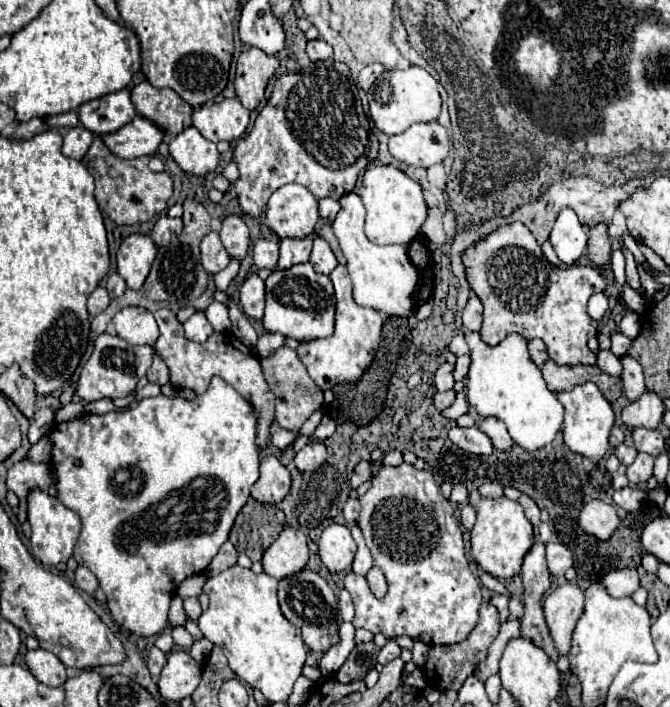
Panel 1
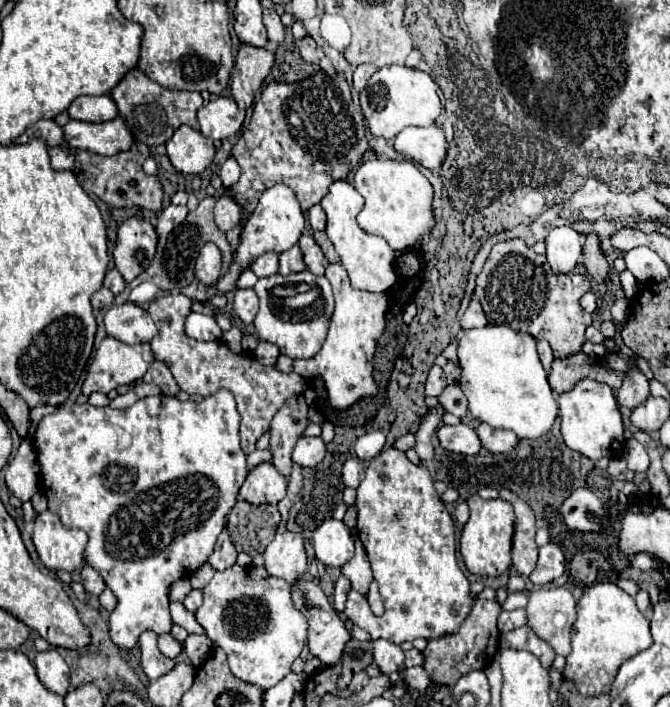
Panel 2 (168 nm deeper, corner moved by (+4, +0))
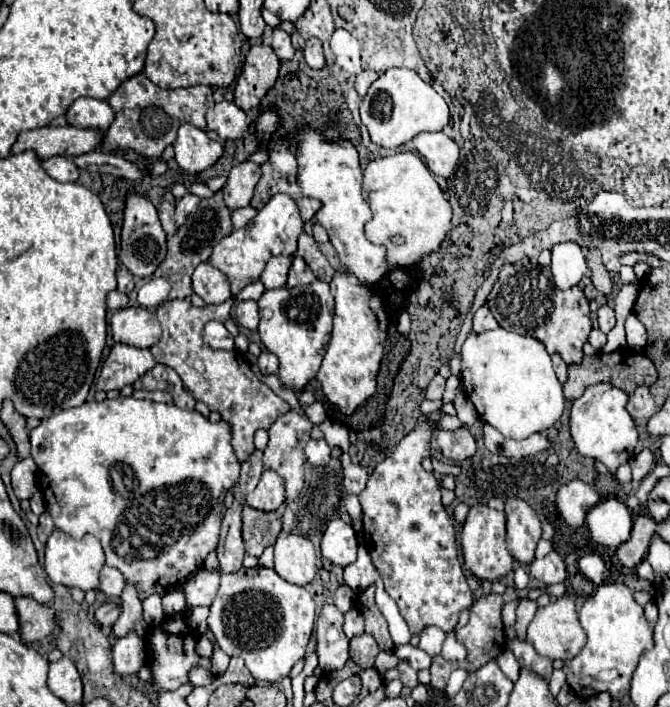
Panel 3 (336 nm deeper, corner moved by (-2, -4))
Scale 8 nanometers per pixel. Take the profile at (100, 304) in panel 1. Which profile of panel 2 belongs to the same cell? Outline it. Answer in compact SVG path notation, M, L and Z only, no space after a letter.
M100 288L100 290L96 290L94 294L92 294L92 308L94 310L98 310L98 308L104 308L104 306L108 306L108 304L112 304L112 298L114 298L114 294L108 290L108 288Z

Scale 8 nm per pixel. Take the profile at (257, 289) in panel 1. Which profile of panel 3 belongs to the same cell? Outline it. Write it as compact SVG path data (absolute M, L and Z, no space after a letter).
M246 300L246 302L238 302L236 306L236 322L248 330L256 330L258 328L258 304L254 300Z

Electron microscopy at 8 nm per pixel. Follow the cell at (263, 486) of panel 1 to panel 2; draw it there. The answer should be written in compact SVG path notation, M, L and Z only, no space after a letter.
M258 464L240 488L240 498L250 504L278 504L286 496L288 480L272 464Z

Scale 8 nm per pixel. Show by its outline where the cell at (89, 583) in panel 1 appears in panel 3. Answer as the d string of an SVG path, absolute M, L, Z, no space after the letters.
M104 566L100 572L100 590L108 596L108 598L118 598L124 590L126 582L124 582L124 574L120 574L120 570L112 568L112 566Z

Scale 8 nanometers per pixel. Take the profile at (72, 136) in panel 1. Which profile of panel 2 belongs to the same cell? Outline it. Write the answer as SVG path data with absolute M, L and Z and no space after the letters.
M60 146L50 148L50 160L52 160L54 170L72 170L74 168L74 154Z

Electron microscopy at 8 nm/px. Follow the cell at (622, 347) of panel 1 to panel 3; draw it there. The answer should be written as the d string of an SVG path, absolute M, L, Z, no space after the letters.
M602 304L602 306L598 308L598 324L600 324L600 330L602 330L604 334L608 334L608 332L614 328L616 318L614 318L614 310L612 310L608 304Z

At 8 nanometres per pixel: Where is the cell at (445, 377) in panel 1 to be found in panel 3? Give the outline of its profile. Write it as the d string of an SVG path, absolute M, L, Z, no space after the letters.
M436 374L430 382L430 386L426 388L426 400L442 400L444 384L446 384L446 380L440 374Z

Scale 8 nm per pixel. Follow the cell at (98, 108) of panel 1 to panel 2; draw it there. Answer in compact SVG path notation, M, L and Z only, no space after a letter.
M108 94L80 96L70 104L68 114L70 118L82 122L108 122L118 116L118 106L114 106L114 100Z

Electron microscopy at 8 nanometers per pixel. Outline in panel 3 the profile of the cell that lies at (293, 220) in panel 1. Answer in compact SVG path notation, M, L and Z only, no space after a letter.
M276 194L268 200L268 204L240 230L232 230L232 234L224 236L214 248L212 258L208 258L208 264L218 268L222 274L226 274L232 294L238 294L244 286L256 282L272 256L292 256L296 252L298 236L302 234L302 218L298 212L296 202L288 194Z

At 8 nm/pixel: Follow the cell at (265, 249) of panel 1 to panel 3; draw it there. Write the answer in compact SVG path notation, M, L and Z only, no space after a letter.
M274 256L268 260L260 282L264 284L264 290L272 290L272 288L282 288L286 284L286 276L288 270L292 266L292 256Z

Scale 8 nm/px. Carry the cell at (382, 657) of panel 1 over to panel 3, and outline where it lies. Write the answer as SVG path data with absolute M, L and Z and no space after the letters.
M406 662L398 664L398 668L400 668L400 680L402 680L404 688L414 688L414 686L418 684L418 676L416 676L416 670L414 670L410 664L406 664Z

